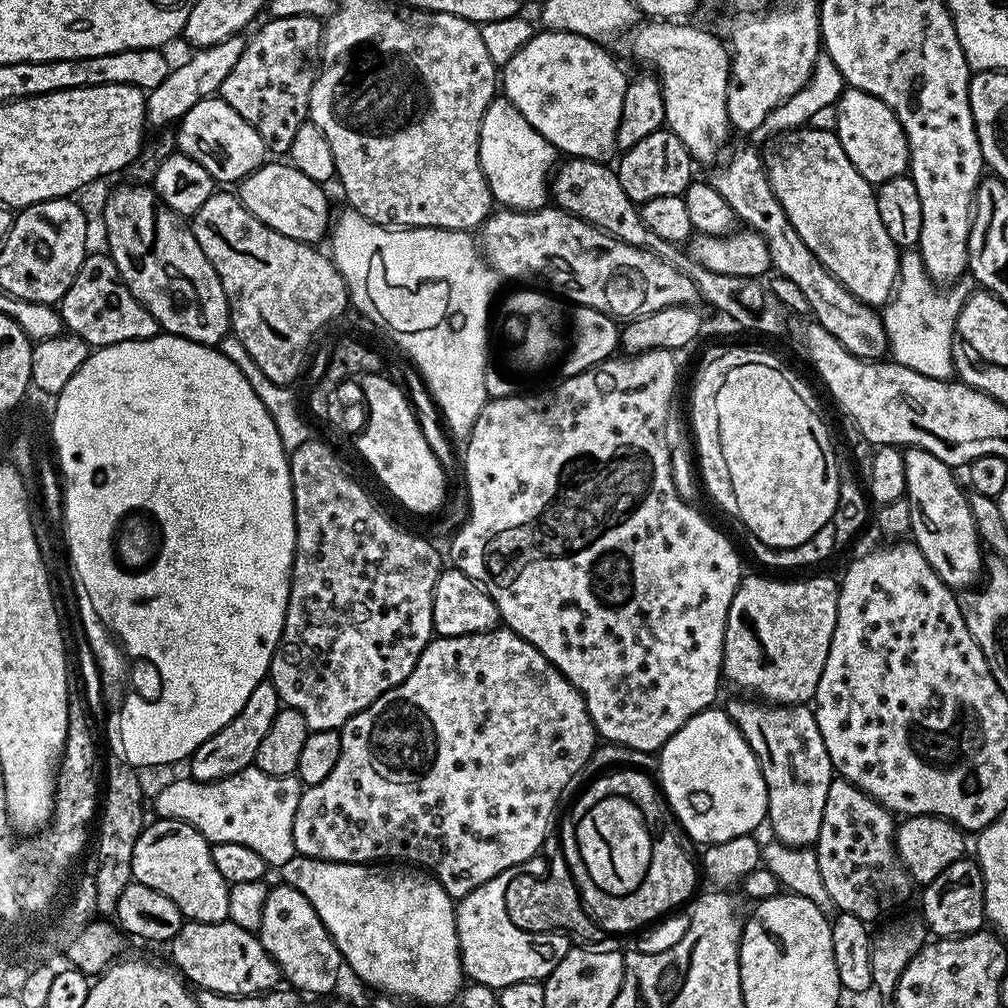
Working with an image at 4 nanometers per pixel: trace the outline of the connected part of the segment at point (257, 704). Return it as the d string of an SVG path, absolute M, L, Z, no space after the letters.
M265 678L258 686L254 686L250 698L246 698L246 706L238 710L235 718L225 728L218 730L218 734L206 738L206 742L202 742L202 746L192 753L191 779L214 782L230 774L238 774L243 768L253 767L258 754L258 745L266 735L266 730L270 730L270 722L274 722L274 714L278 714L281 707L280 695L278 690L274 690L271 679Z

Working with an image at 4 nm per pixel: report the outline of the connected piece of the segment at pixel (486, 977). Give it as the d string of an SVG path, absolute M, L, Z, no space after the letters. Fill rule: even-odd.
M503 872L490 878L490 882L478 885L473 892L466 894L456 904L456 929L460 943L460 961L464 967L465 977L471 983L485 984L497 990L510 986L514 982L526 982L527 980L543 982L547 980L550 973L558 966L558 962L562 962L562 958L570 947L569 937L563 931L560 931L561 933L558 930L527 933L526 930L520 930L514 926L513 922L510 922L510 917L507 914L510 901L505 897L505 889L512 875L512 872Z

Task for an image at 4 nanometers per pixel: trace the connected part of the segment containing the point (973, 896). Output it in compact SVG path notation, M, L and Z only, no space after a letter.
M965 858L954 862L954 866L946 866L946 870L942 870L934 882L923 885L922 892L924 897L920 900L918 912L933 937L965 936L985 927L984 879L975 859Z

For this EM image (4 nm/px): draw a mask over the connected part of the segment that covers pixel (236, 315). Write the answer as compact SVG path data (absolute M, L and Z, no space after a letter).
M216 190L191 217L190 227L198 246L202 246L202 254L214 266L218 278L222 282L222 290L228 299L228 314L231 331L246 346L250 358L258 362L258 366L270 378L270 382L295 385L300 376L300 367L304 364L304 351L312 340L312 335L323 324L340 316L350 304L348 287L327 255L319 252L319 247L304 244L301 240L286 238L286 234L278 234L270 226L266 226L241 202L239 195L232 196L228 190Z

